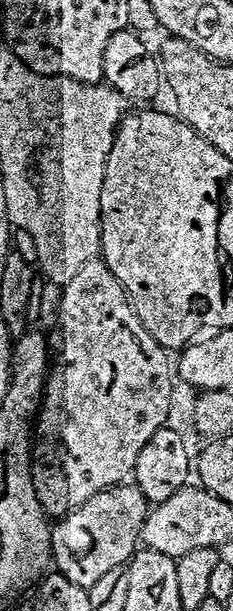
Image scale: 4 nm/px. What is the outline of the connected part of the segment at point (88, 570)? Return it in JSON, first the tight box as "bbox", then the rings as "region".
{"bbox":[50,481,149,590],"region":[[[121,481],[98,488],[52,524],[50,556],[54,568],[71,579],[71,583],[89,590],[95,579],[112,567],[125,565],[136,552],[141,525],[148,510],[149,502],[135,483]]]}

